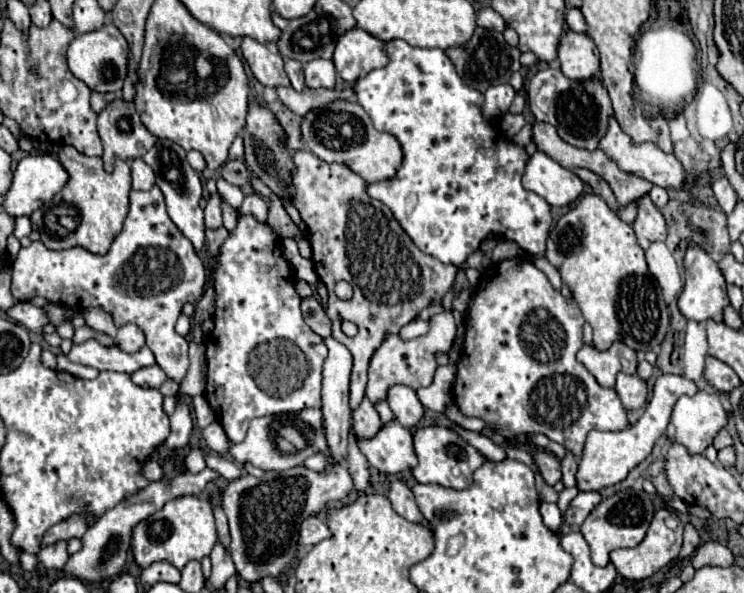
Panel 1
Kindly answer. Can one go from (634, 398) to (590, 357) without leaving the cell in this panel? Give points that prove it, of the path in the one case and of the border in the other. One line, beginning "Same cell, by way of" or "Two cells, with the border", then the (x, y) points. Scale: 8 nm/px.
Two cells, with the border (614, 388), (614, 386), (616, 385), (617, 375), (619, 373), (631, 375), (637, 374)

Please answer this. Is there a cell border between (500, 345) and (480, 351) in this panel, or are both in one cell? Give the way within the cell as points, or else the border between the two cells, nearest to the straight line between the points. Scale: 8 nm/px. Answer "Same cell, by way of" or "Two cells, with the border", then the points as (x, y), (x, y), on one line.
Same cell, by way of (489, 344)

